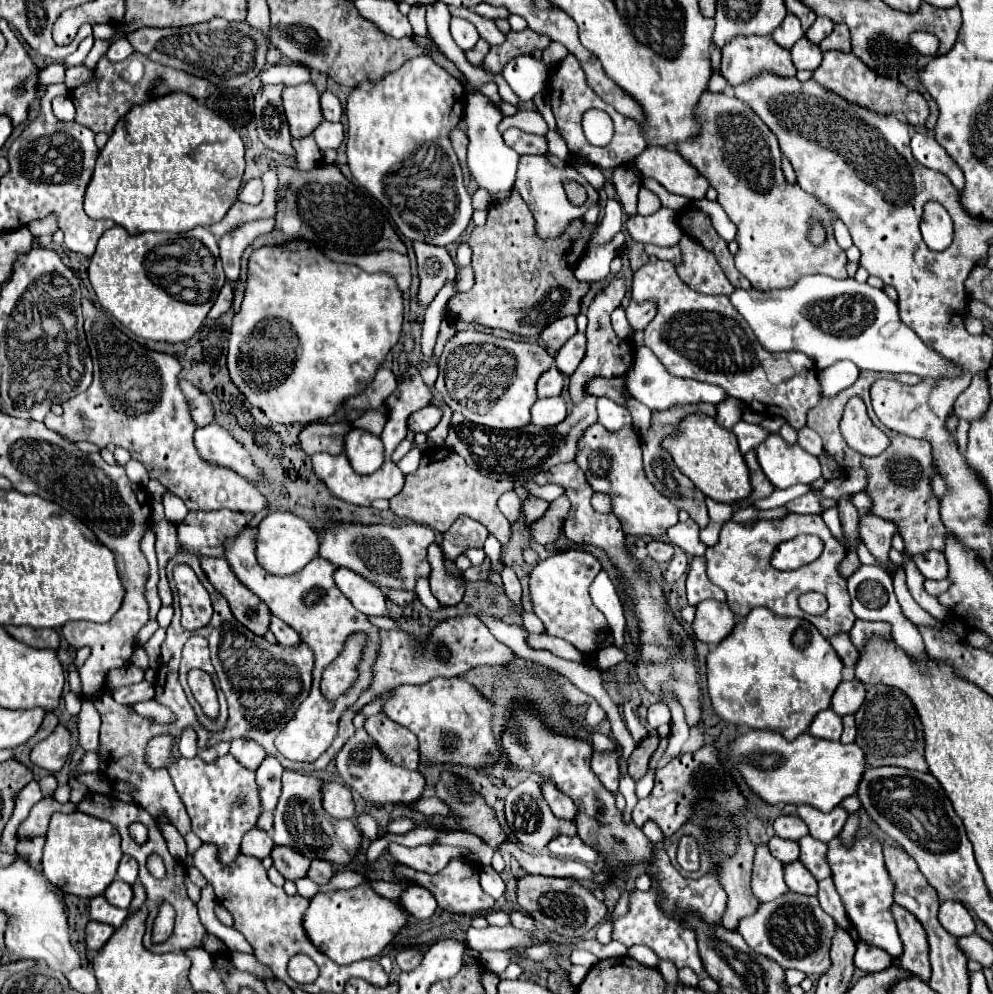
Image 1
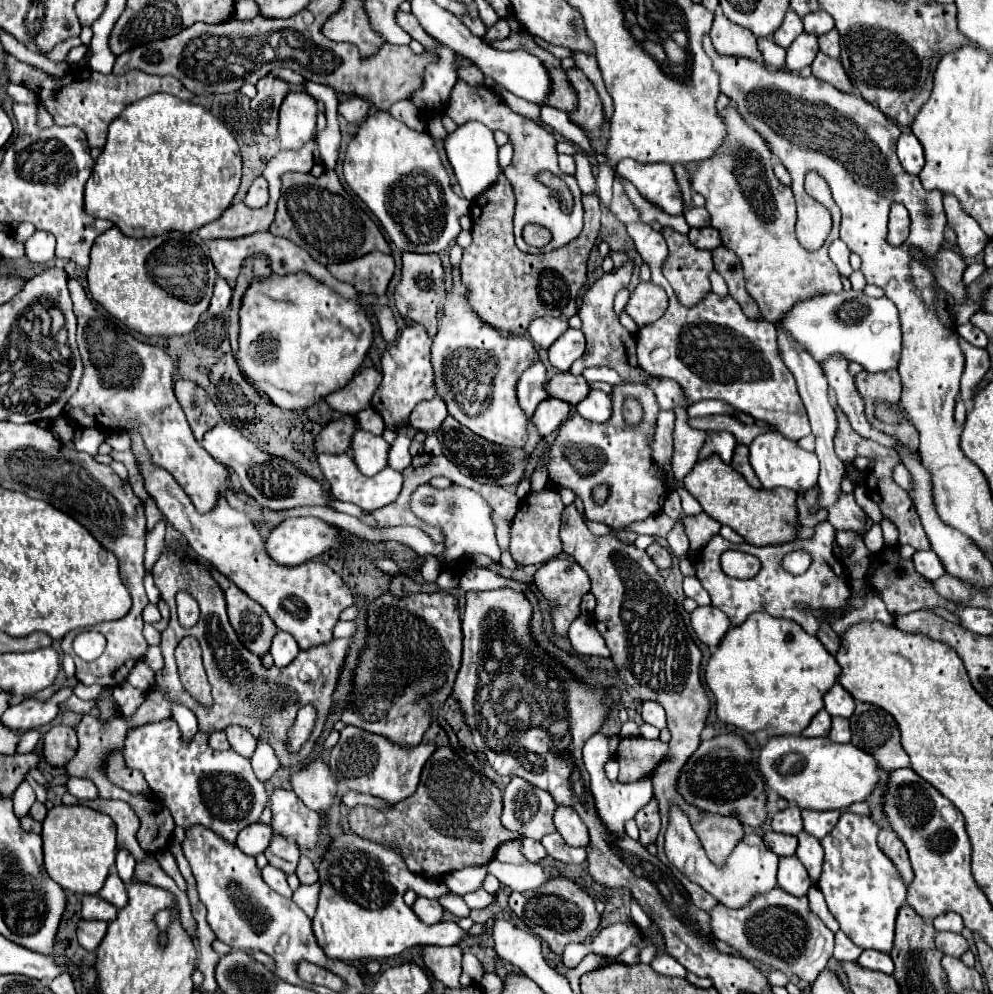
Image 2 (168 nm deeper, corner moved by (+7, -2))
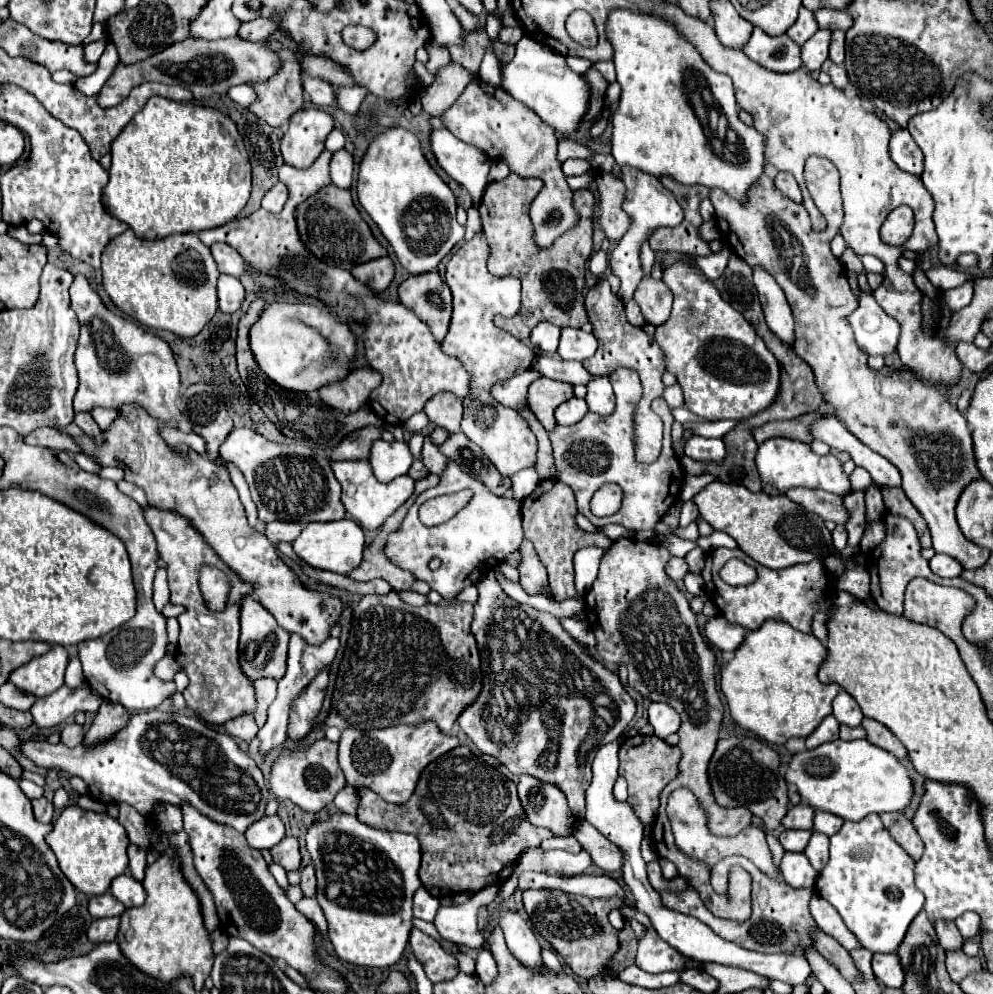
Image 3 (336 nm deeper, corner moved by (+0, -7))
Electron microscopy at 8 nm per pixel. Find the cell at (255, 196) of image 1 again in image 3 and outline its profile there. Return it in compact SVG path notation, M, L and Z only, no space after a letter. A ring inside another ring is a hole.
M277 183L271 191L267 191L267 195L263 197L263 203L261 205L263 205L263 209L267 209L271 213L279 213L283 209L287 197L289 197L287 187L283 183Z

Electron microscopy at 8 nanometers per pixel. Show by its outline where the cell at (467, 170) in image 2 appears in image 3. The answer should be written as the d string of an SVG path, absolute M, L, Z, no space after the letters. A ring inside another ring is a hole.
M431 129L429 141L431 141L431 153L437 165L451 179L463 185L471 193L473 203L479 205L483 191L489 183L487 175L491 165L487 155L473 145L465 145L447 129Z

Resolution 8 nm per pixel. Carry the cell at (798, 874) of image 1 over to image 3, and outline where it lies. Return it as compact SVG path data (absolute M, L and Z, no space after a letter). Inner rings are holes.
M785 851L781 859L781 875L791 887L813 887L817 879L817 871L811 867L805 853L789 853Z

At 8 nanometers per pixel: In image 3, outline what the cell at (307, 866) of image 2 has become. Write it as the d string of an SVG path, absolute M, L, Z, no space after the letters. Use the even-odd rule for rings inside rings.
M307 865L301 869L301 891L305 897L315 897L315 869L313 865Z

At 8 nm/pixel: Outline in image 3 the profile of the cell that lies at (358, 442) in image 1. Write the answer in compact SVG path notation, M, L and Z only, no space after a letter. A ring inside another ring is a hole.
M379 439L373 443L369 463L373 467L375 477L381 483L389 483L395 477L407 475L411 463L413 463L413 455L411 455L409 445L405 441L387 443L387 441Z

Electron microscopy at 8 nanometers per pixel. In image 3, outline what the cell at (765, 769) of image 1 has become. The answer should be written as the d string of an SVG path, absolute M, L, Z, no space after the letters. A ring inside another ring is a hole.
M833 741L813 751L799 753L791 759L785 773L787 783L793 783L809 805L829 811L845 821L861 821L869 813L903 811L913 799L913 781L905 765L893 753L877 749L877 745L857 741Z

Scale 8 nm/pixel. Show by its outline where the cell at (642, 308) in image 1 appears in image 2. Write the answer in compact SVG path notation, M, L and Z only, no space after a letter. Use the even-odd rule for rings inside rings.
M640 282L624 310L638 326L646 326L650 322L656 322L664 314L666 306L668 298L662 288L654 286L652 282Z

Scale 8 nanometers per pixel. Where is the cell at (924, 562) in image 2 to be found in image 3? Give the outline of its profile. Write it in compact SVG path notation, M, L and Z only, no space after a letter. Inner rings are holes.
M935 555L929 561L929 565L931 565L931 571L939 577L959 577L963 571L963 565L949 555Z

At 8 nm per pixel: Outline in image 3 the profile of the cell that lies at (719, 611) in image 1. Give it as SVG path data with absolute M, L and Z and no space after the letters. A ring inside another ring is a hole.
M719 615L719 617L711 617L707 621L705 635L713 647L717 647L721 651L735 651L743 643L747 631L745 631L745 627L741 627L737 623L729 623L729 621L725 621L725 617Z

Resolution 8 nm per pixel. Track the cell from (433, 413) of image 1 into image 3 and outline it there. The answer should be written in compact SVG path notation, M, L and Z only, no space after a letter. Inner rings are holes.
M437 393L437 397L429 399L425 405L425 413L435 425L457 433L463 417L463 399L455 393Z

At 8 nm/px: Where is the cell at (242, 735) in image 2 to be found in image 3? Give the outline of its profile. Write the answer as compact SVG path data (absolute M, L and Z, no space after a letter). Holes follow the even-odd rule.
M241 715L241 717L233 717L231 721L227 721L225 725L225 731L229 733L229 735L233 735L235 739L245 739L245 741L249 741L249 739L253 739L255 735L257 735L257 725L255 725L255 721L253 721L253 717L251 715Z

